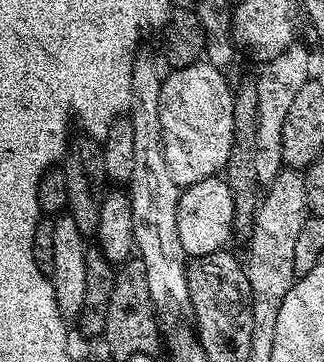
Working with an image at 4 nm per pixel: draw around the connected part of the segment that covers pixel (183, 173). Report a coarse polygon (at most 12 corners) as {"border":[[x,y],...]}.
{"border":[[207,61],[164,75],[159,128],[179,188],[220,175],[234,87]]}

